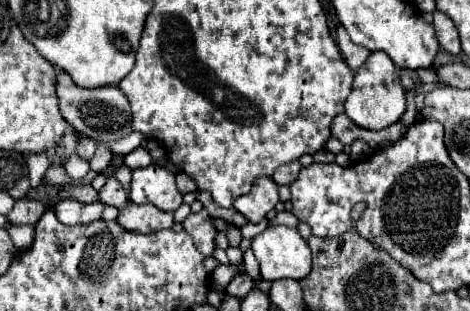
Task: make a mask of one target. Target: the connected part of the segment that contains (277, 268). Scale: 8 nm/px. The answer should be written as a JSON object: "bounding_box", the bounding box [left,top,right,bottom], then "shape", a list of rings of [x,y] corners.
{"bounding_box":[252,225,312,281],"shape":[[[270,225],[252,239],[252,251],[260,263],[260,275],[266,281],[304,279],[312,267],[308,243],[296,227]]]}

